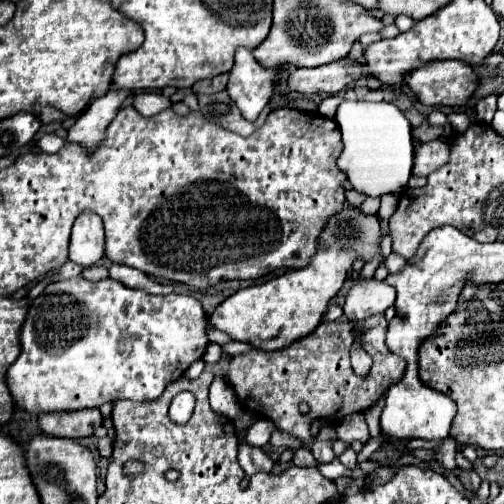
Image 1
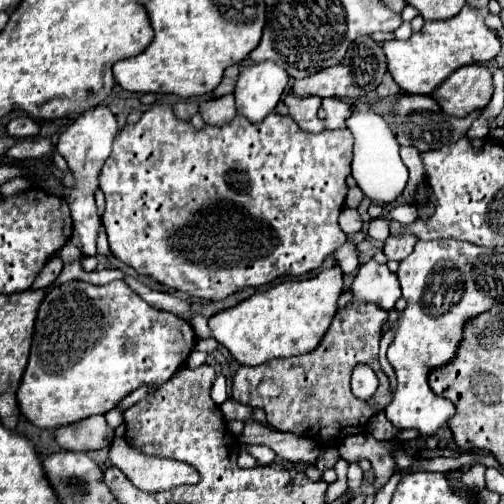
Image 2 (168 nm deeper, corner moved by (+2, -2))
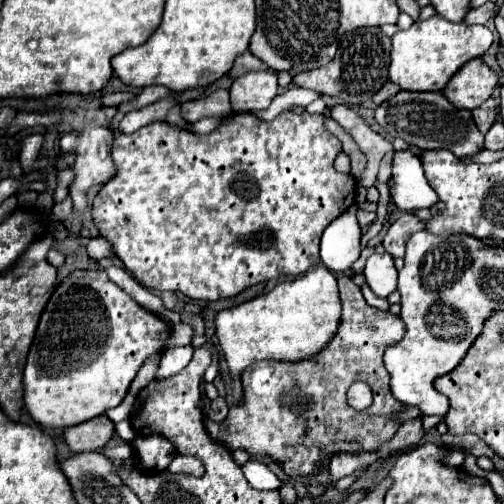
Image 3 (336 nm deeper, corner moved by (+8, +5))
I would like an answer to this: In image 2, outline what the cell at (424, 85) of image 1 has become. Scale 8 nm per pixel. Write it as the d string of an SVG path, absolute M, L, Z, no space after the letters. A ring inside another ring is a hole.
M482 64L458 68L430 96L450 116L466 116L472 110L484 108L492 98L492 74Z

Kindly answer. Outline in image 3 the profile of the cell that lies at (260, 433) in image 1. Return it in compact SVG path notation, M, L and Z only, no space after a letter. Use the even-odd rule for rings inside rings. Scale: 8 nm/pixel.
M248 461L246 465L242 465L242 471L254 489L260 489L260 491L280 489L280 479L260 461Z

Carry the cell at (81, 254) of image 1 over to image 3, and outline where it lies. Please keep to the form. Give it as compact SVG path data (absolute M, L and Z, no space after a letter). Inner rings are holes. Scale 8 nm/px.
M90 123L88 129L80 135L64 135L60 141L62 151L74 151L76 153L76 163L74 163L74 171L76 171L76 179L72 183L72 191L70 197L74 201L74 211L78 215L84 213L86 209L86 189L93 185L104 185L108 183L114 175L116 175L116 165L110 157L110 147L114 141L114 133L106 127L100 127L98 123Z

